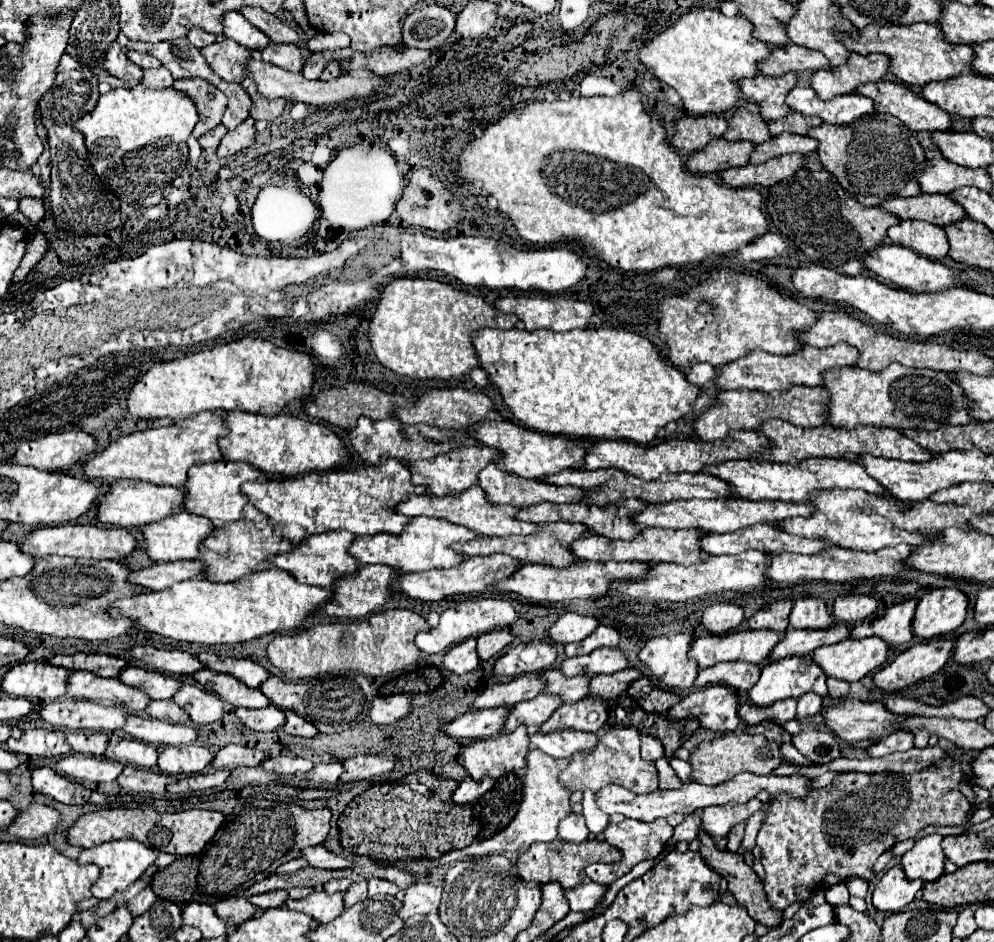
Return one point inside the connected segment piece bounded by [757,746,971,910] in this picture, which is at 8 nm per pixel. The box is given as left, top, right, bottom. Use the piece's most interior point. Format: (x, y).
(839, 830)

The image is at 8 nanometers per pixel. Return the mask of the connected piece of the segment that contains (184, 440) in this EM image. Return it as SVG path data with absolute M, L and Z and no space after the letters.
M199 412L185 420L175 422L173 426L163 426L155 430L133 432L129 436L121 436L113 440L107 448L97 452L91 460L83 462L83 474L87 478L133 478L143 480L155 486L177 486L185 484L187 470L197 462L215 462L223 460L217 440L225 436L229 430L223 426L223 412Z

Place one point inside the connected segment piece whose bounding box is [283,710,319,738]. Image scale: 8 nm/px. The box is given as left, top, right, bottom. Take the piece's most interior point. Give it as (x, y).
(295, 725)

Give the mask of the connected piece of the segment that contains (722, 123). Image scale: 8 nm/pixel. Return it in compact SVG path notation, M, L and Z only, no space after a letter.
M683 116L675 122L671 144L677 150L695 152L701 150L709 140L721 138L725 130L727 120L723 116Z

